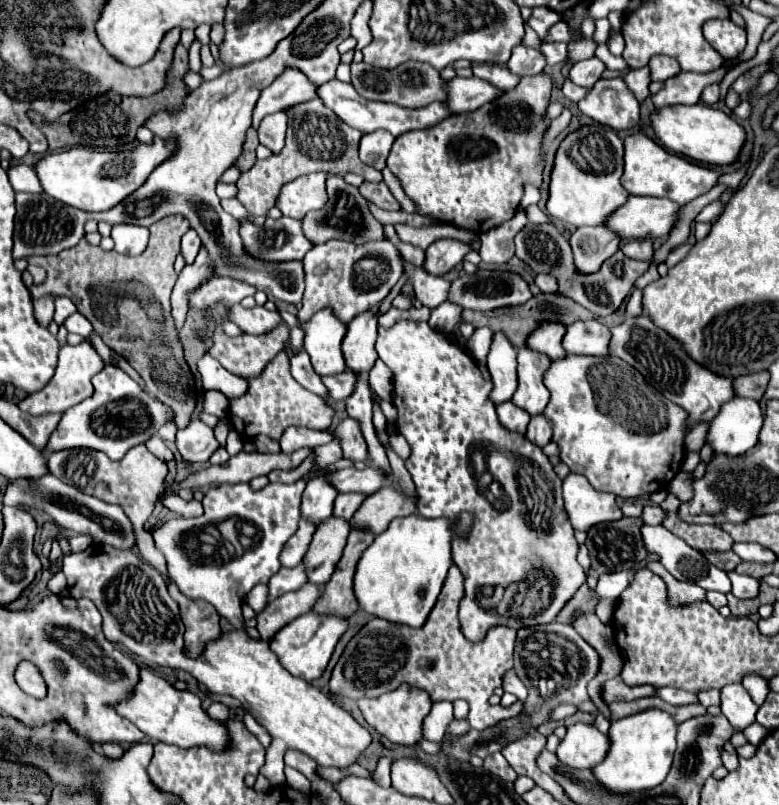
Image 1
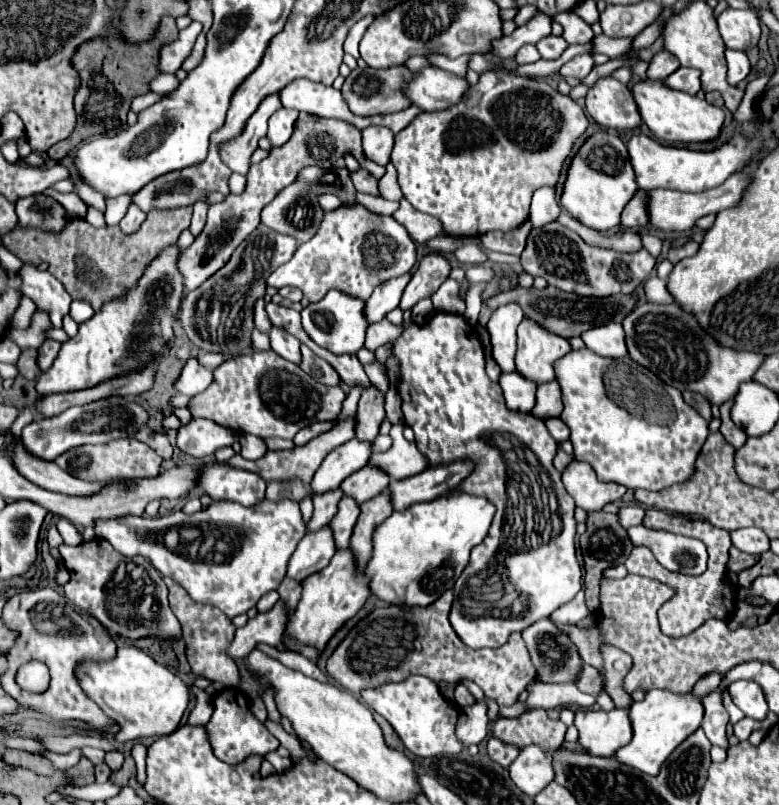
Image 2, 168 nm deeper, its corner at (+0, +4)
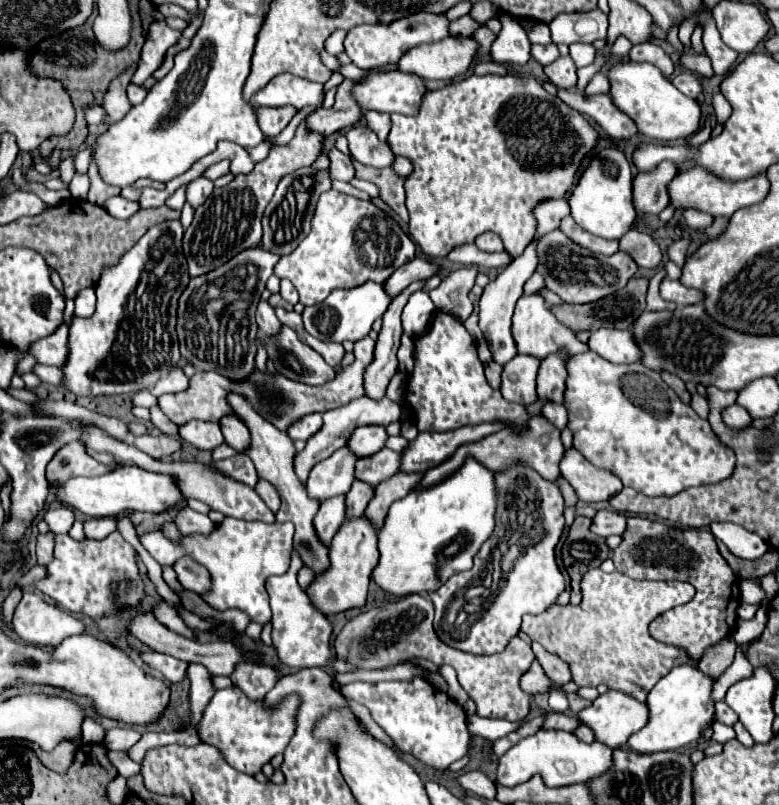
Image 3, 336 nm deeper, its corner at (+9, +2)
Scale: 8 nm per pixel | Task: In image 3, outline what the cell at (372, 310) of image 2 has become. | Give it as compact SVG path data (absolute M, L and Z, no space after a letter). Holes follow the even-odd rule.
M415 258L411 262L407 262L405 266L401 266L397 272L393 272L393 276L385 282L385 288L389 288L389 294L395 296L401 290L405 290L409 284L427 280L427 278L439 274L439 270L441 270L439 264L433 264L427 258Z

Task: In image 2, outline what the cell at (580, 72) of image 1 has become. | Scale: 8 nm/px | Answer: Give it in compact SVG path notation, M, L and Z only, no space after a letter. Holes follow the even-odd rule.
M580 54L580 56L574 56L570 62L566 62L562 68L560 68L560 74L566 78L566 76L574 76L574 78L586 78L590 74L594 66L594 60L590 54Z

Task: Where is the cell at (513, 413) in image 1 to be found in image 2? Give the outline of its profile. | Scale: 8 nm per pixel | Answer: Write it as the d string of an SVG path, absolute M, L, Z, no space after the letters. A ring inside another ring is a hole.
M518 372L512 374L502 374L500 376L500 386L504 390L504 400L510 410L522 410L530 412L536 404L536 384L522 378Z

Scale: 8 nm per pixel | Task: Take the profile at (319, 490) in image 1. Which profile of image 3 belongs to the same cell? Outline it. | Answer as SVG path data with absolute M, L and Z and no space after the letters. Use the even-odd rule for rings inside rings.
M369 424L369 426L361 426L353 432L353 436L349 438L347 446L359 456L371 456L375 452L379 452L381 448L385 448L389 434L385 430L385 426L377 426L377 424Z

